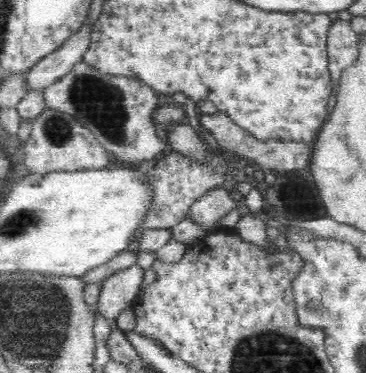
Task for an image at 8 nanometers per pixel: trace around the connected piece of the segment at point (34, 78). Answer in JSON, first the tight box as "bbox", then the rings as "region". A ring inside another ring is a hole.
{"bbox":[27,21,95,92],"region":[[[85,21],[80,30],[68,38],[58,50],[47,54],[27,70],[27,92],[43,90],[53,82],[58,82],[68,72],[72,72],[74,65],[82,61],[91,41],[93,28],[95,26],[89,26],[88,21]]]}

